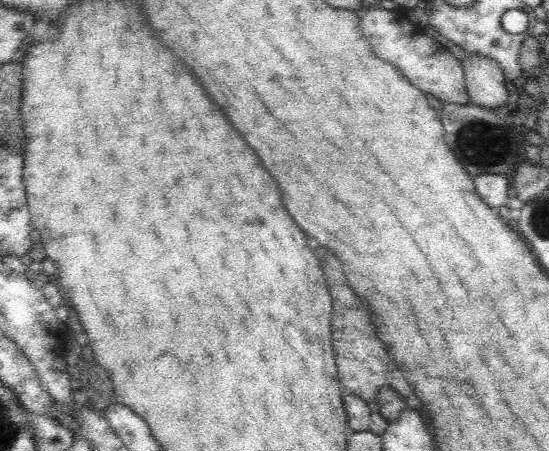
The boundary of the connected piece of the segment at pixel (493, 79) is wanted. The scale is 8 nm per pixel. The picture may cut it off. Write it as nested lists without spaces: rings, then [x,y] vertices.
[[[468,53],[461,61],[469,101],[480,107],[498,107],[507,103],[507,74],[494,59]]]

